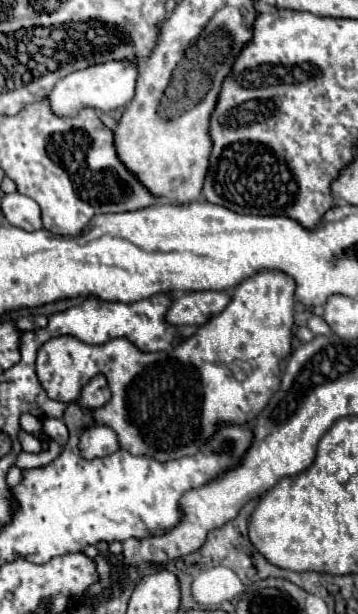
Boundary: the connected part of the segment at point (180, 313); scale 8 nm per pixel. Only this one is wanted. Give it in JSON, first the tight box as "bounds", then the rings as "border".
{"bounds":[167,291,231,327],"border":[[[195,291],[181,295],[173,301],[171,309],[167,311],[167,321],[175,327],[181,325],[205,325],[211,317],[221,313],[229,303],[231,295],[227,291]]]}

